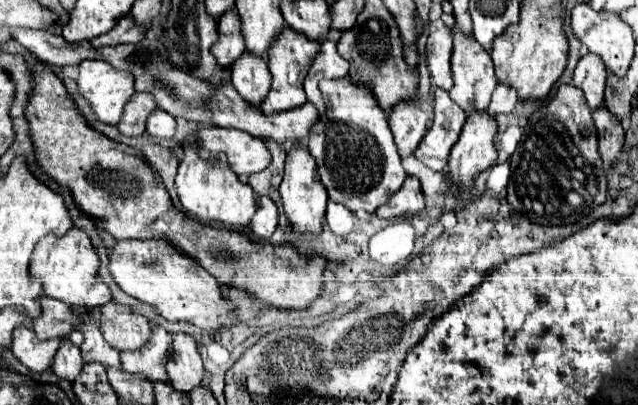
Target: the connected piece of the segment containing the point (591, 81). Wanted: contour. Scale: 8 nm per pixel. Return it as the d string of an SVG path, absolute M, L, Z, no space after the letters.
M583 53L579 59L575 73L573 73L573 85L583 89L587 105L591 111L597 111L603 105L603 89L605 89L605 77L607 69L599 55Z

